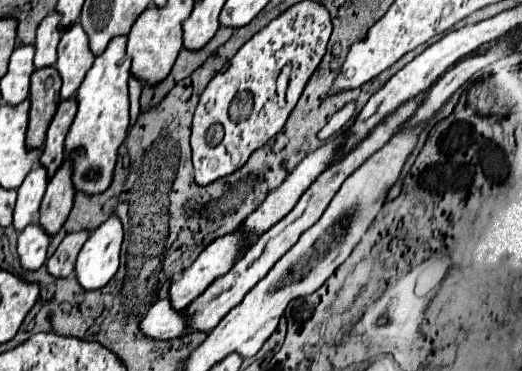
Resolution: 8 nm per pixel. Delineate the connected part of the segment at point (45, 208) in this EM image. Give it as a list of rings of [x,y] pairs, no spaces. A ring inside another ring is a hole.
[[[70,157],[64,159],[62,167],[54,173],[48,183],[46,195],[40,205],[40,225],[46,233],[56,235],[74,205],[74,185],[70,181]]]

